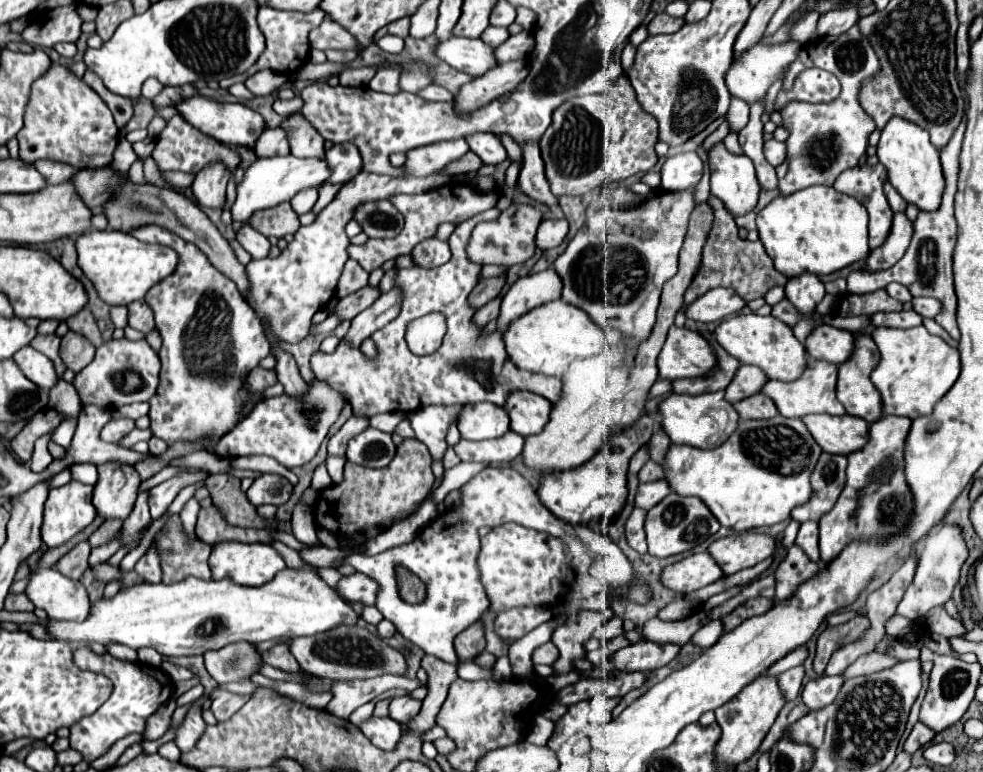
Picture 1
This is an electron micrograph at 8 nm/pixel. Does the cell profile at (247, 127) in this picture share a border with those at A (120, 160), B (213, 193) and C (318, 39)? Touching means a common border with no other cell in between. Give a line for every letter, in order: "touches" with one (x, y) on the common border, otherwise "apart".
A: apart
B: apart
C: apart

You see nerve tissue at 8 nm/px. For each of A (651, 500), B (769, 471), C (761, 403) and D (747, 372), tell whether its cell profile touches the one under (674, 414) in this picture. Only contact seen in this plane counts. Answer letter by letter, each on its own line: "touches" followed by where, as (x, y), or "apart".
A: apart
B: touches (690, 445)
C: touches (736, 411)
D: touches (726, 400)

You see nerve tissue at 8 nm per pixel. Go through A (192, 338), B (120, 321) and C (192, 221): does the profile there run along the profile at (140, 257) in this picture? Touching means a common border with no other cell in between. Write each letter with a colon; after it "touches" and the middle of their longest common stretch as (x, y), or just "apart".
A: touches (164, 246)
B: touches (117, 305)
C: touches (118, 230)

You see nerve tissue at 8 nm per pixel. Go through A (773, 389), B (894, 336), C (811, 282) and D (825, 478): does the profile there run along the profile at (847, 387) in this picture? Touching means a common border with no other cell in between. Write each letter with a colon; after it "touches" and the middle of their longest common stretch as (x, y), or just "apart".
A: touches (835, 392)
B: touches (870, 373)
C: apart
D: apart

